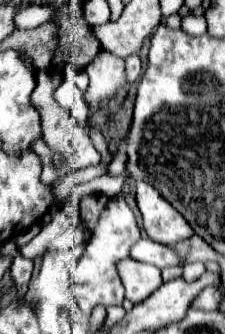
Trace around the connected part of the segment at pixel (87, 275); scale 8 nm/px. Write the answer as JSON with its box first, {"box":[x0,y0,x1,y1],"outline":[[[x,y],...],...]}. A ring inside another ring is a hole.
{"box":[70,196,140,316],"outline":[[[116,196],[114,200],[110,200],[110,204],[104,210],[104,214],[100,216],[98,224],[100,226],[96,226],[92,240],[86,246],[86,252],[82,254],[82,258],[78,260],[78,264],[74,266],[74,270],[70,274],[70,292],[74,294],[78,306],[82,308],[82,312],[86,316],[90,316],[92,308],[98,304],[104,304],[104,306],[122,304],[124,288],[118,282],[116,264],[118,264],[118,260],[128,256],[128,250],[132,248],[132,244],[136,244],[140,240],[140,230],[136,226],[136,218],[134,218],[132,210],[128,208],[128,204],[122,200],[122,196]]]}

